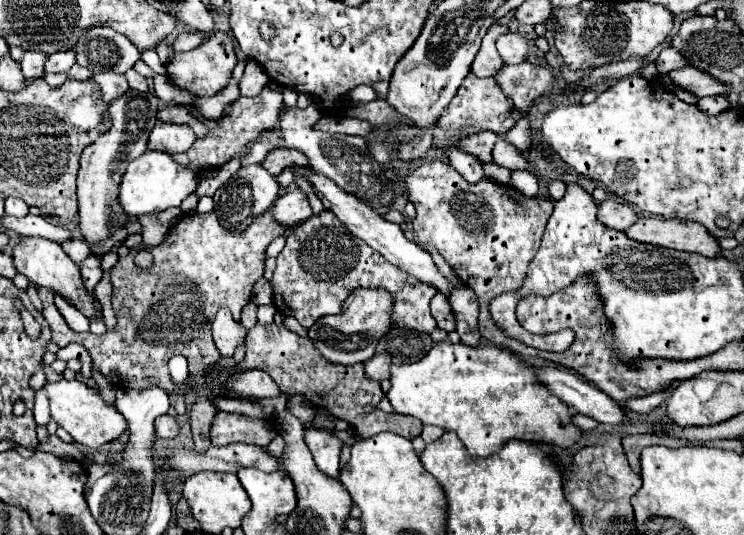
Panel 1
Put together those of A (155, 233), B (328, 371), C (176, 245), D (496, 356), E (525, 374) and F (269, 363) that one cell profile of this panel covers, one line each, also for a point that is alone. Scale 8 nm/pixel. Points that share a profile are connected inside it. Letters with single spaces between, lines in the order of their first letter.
A
B F
C
D E

